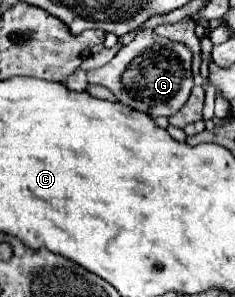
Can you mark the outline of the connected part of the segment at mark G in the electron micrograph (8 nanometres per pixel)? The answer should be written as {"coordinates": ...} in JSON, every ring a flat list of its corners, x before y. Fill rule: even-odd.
{"coordinates":[[141,30,131,44,123,46,115,58,103,68,87,72,89,84,101,84,109,88,119,102,131,106,133,110,145,112,151,118,173,116,187,102,193,88,191,74,193,52,179,42,157,36,153,30]]}

